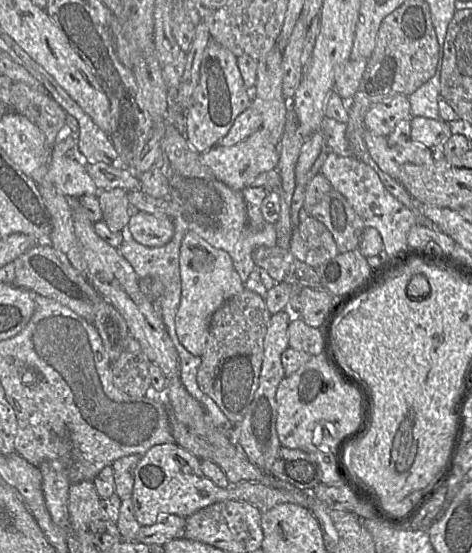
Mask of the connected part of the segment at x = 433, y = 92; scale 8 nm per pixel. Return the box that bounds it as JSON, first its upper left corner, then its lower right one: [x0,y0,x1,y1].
[408,55,440,119]

